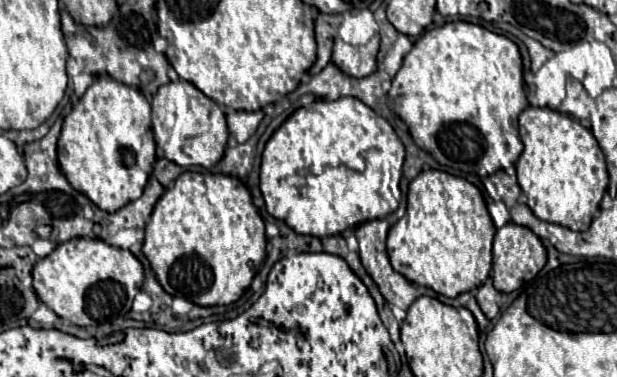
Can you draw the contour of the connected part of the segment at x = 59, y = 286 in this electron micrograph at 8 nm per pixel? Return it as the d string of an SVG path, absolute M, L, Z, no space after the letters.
M72 238L68 242L58 244L54 252L48 254L46 258L40 258L32 270L32 278L38 298L48 308L52 308L60 318L66 318L82 328L98 328L116 318L128 316L134 296L140 292L144 284L144 266L130 250L110 246L100 238Z

